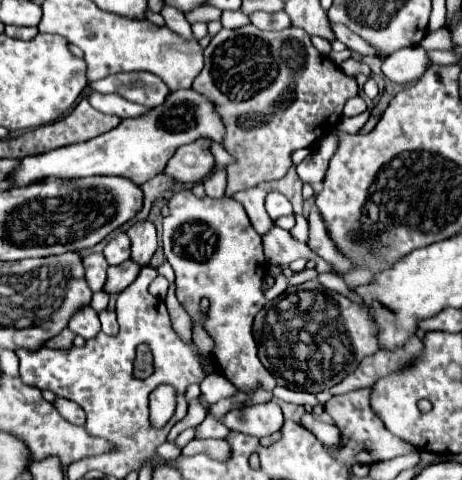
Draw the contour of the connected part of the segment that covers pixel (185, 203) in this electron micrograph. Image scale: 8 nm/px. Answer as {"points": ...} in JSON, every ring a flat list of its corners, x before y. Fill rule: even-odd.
{"points":[[189,189,173,193,169,201,171,215,163,219,163,249,165,257,175,269,175,283,177,283,177,299,189,313,193,325,201,323,203,329,213,339,215,347,211,351,215,367,239,389,245,393,253,393,257,389,273,389,275,377,263,367,263,363,257,357,257,345,253,339,253,319,261,311,261,307,267,303,263,297,263,279,267,275,267,261,263,255,263,241,261,237,251,229,251,223,247,221,247,213,243,205,235,199,223,197,219,201,213,201,211,197,199,199],[201,299,209,299,209,309,205,315,201,315]]}

